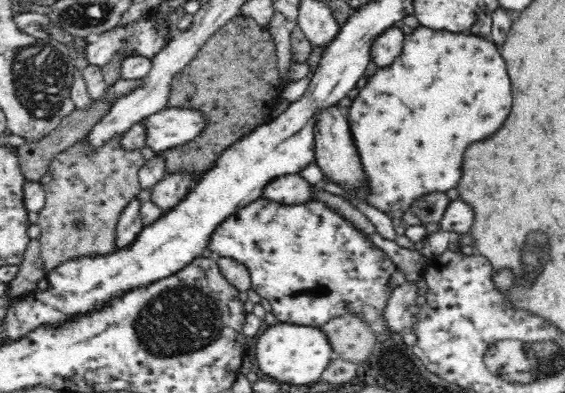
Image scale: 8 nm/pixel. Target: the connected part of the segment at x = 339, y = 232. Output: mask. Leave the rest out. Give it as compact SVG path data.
M263 195L219 222L211 232L207 248L214 258L227 257L247 266L252 289L269 301L279 322L317 328L334 317L351 313L362 317L373 328L377 341L393 335L384 328L380 313L391 293L387 281L396 269L387 254L373 246L373 241L369 242L363 234L353 230L351 224L319 200L289 206Z

